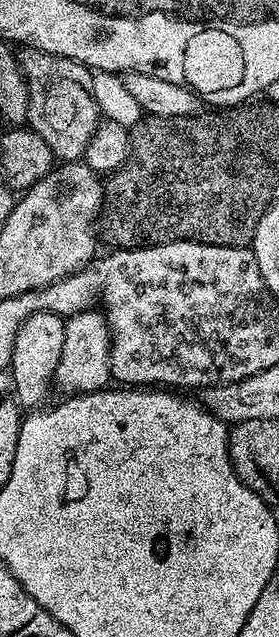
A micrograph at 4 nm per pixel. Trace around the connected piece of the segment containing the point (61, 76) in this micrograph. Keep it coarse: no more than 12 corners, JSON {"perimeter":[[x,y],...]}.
{"perimeter":[[33,47],[27,124],[77,162],[100,122],[91,70]]}

